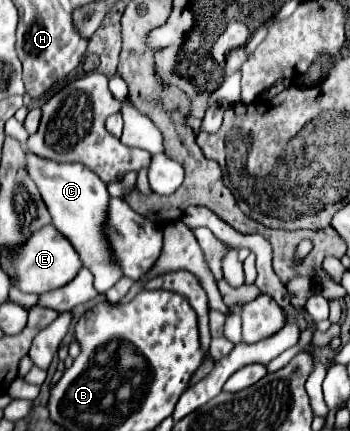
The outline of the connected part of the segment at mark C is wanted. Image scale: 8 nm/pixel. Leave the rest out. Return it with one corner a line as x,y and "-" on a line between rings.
25,150
25,170
27,170
27,176
39,188
39,194
53,218
53,226
71,240
83,264
95,276
95,290
99,294
105,294
123,276
119,268
113,266
115,262
111,260
111,250
107,248
107,240
103,234
105,210
109,202
107,186
95,172
91,172
79,162
53,162
53,160
35,156
29,150

